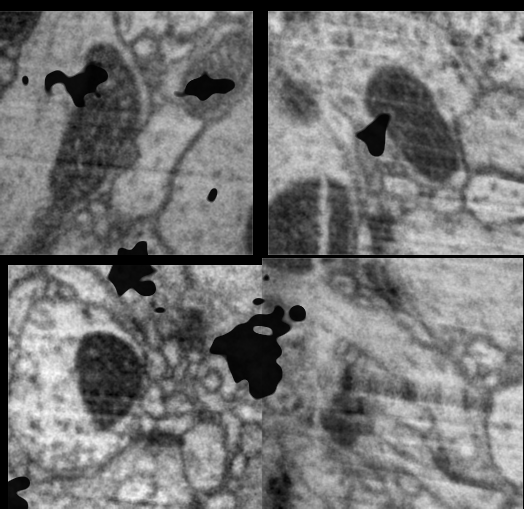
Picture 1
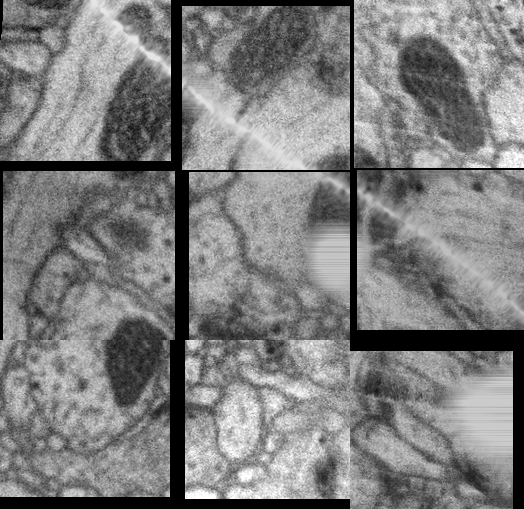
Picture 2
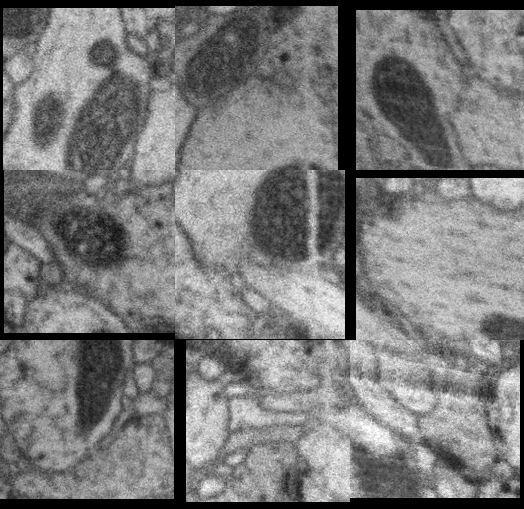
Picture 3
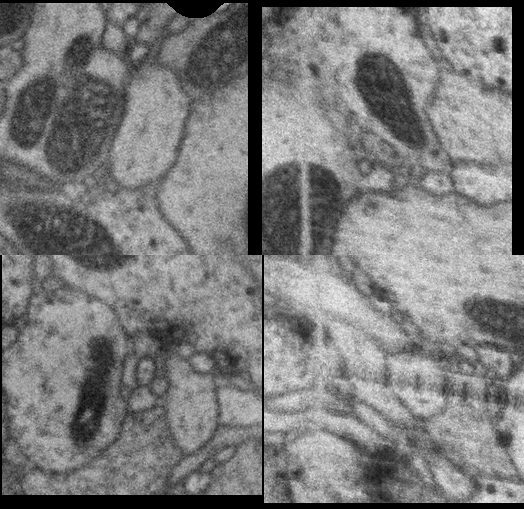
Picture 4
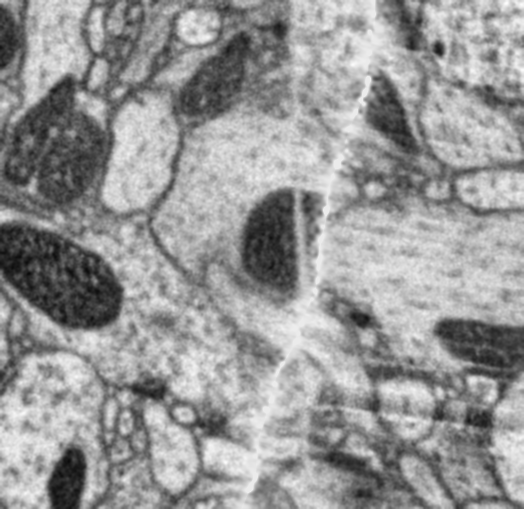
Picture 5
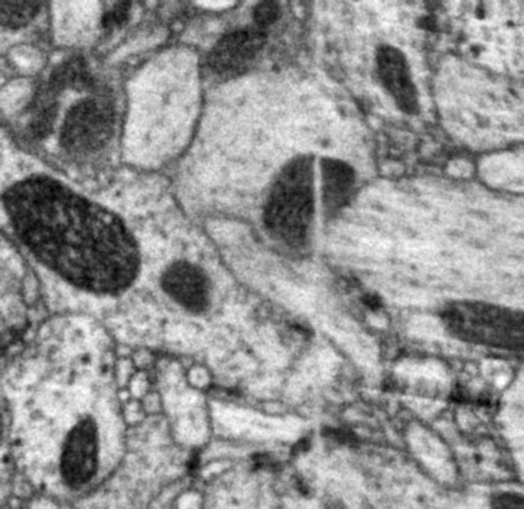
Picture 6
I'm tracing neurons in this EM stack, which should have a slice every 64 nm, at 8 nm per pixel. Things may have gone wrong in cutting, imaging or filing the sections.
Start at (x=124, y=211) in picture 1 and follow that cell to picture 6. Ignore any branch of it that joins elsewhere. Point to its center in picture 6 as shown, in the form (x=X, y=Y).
(x=164, y=96)

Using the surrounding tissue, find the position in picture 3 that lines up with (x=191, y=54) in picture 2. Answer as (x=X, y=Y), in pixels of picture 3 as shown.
(x=155, y=75)

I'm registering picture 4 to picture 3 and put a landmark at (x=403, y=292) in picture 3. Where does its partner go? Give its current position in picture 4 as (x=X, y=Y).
(x=399, y=277)

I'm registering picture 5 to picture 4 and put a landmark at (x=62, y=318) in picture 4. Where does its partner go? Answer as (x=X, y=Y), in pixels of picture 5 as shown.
(x=44, y=372)

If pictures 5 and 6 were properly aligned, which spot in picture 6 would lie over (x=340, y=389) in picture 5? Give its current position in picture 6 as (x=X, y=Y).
(x=353, y=369)

